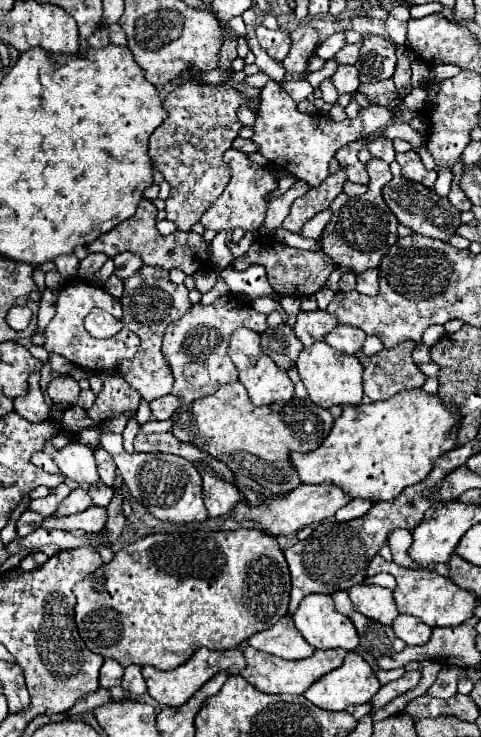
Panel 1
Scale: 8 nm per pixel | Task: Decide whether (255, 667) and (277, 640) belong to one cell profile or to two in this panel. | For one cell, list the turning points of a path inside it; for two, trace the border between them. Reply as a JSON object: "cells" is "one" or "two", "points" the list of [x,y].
{"cells":"two","points":[[245,644],[258,651],[262,651],[262,653],[285,660],[306,659],[306,657],[313,655],[315,650]]}

